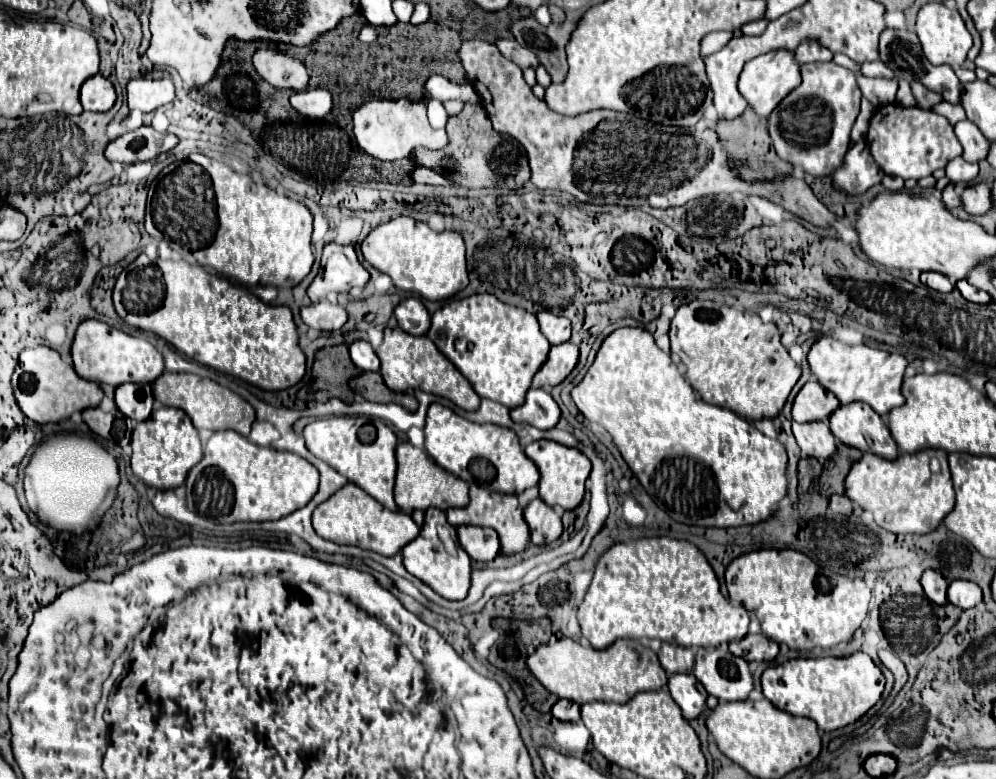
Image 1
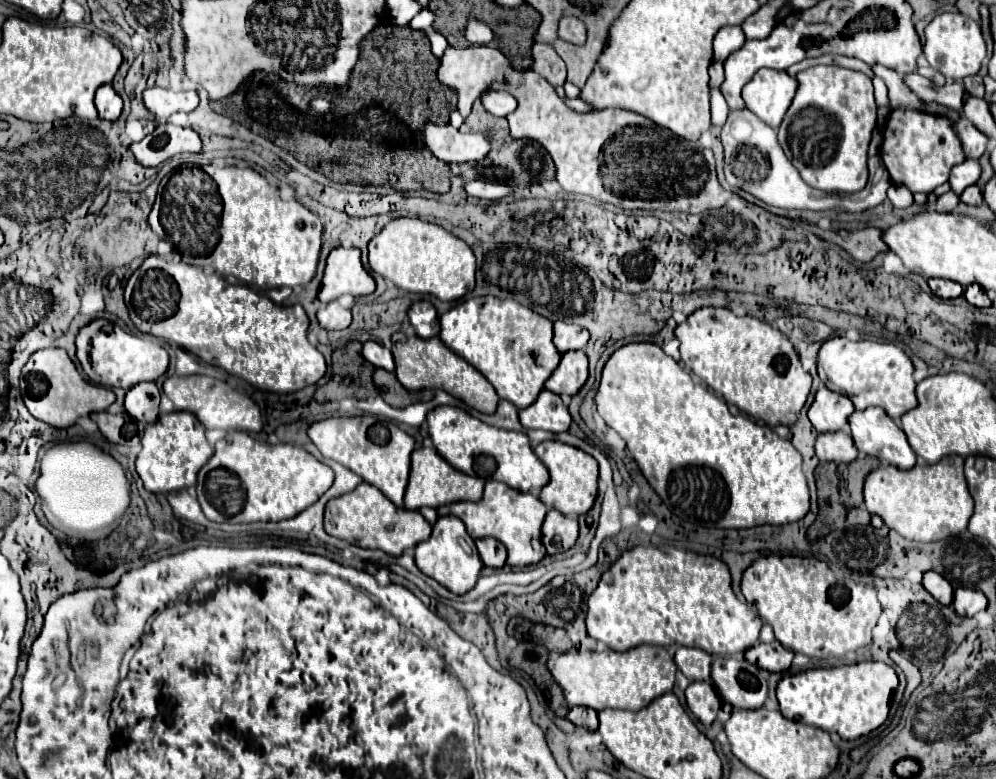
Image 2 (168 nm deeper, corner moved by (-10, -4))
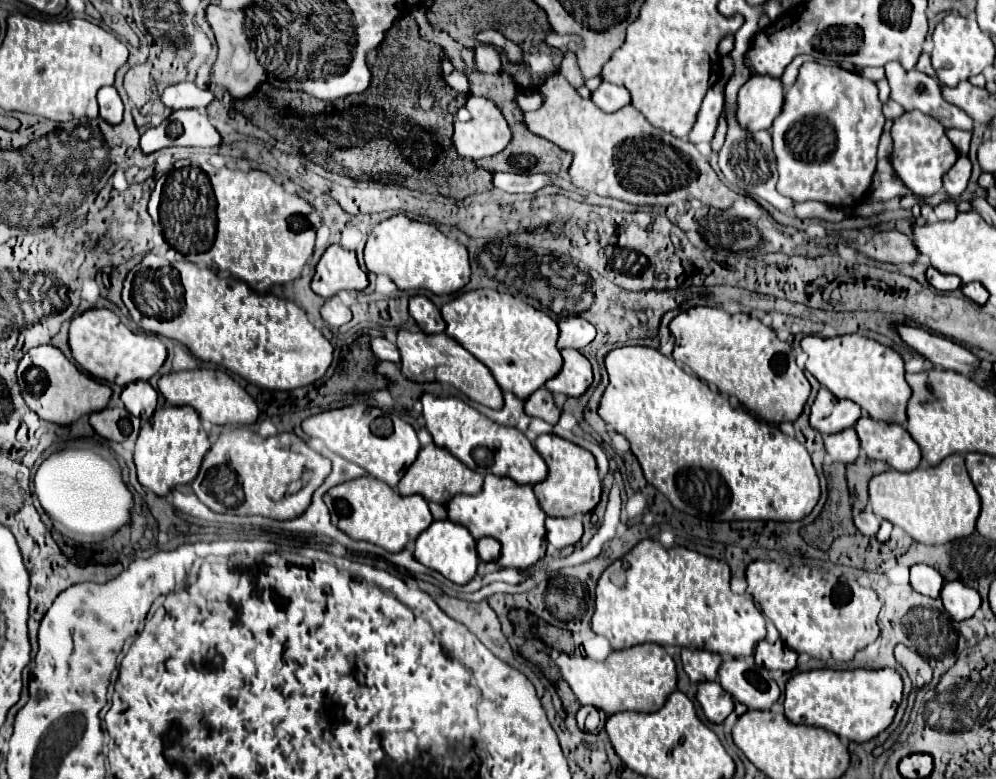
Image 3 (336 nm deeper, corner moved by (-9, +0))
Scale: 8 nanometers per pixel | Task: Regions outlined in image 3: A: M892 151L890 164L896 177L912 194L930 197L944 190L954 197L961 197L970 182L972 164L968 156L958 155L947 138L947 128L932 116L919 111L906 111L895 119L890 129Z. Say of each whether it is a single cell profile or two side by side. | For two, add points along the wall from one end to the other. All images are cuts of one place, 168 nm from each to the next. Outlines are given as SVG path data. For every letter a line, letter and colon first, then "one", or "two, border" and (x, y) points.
A: two, border (958, 155), (942, 178), (944, 189)

